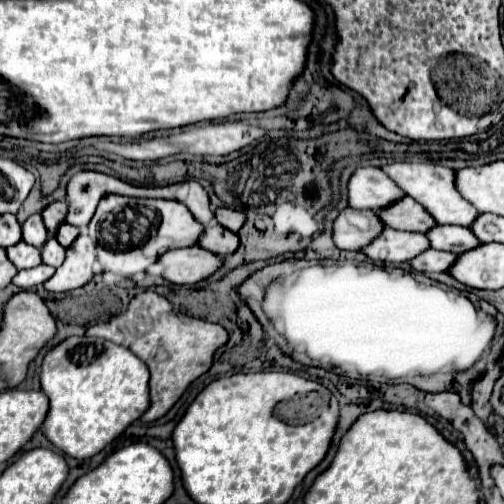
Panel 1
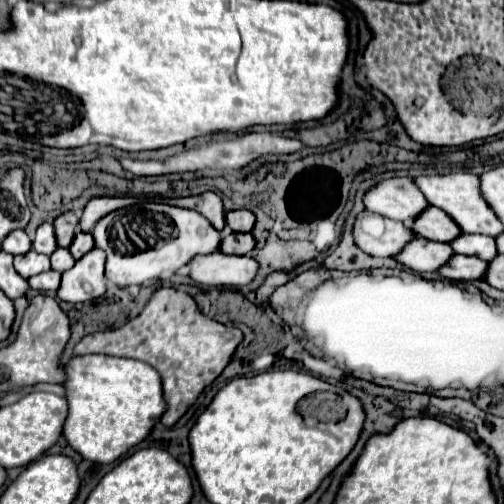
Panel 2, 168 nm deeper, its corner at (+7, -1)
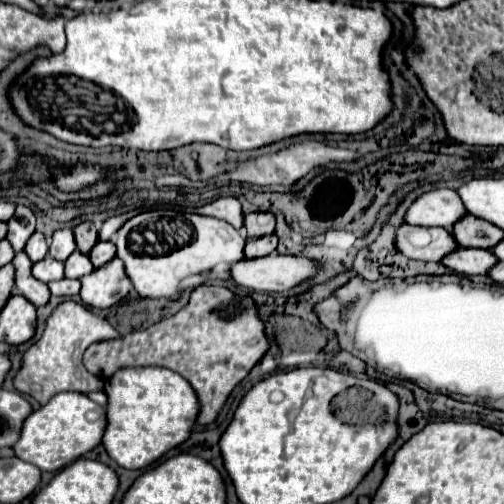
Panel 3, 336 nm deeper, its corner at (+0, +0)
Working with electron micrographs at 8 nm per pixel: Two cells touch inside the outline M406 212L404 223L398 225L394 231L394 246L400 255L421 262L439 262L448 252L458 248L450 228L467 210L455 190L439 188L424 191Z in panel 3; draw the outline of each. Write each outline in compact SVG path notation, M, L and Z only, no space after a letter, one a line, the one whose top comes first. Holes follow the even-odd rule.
M439 188L421 193L406 212L404 223L450 230L452 223L465 215L467 210L455 190Z
M407 223L395 229L394 246L400 255L421 262L439 262L448 252L458 248L447 228Z

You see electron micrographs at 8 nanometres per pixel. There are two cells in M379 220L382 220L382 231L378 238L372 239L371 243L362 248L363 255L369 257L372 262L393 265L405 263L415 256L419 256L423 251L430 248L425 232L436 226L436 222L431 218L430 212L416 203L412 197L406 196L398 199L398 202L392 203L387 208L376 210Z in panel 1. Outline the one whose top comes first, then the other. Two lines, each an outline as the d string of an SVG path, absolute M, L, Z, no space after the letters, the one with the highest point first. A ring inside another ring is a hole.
M409 196L398 199L398 202L387 208L376 210L376 214L382 220L382 225L390 229L425 234L431 227L436 226L430 212Z
M382 228L378 238L362 248L372 262L393 265L405 263L430 248L426 235L418 232Z

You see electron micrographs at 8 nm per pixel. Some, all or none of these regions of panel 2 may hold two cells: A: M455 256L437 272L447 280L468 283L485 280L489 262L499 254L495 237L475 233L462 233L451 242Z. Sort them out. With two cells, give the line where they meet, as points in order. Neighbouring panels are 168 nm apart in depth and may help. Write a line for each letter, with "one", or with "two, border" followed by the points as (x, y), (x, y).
A: two, border (456, 254), (475, 255), (488, 262)

